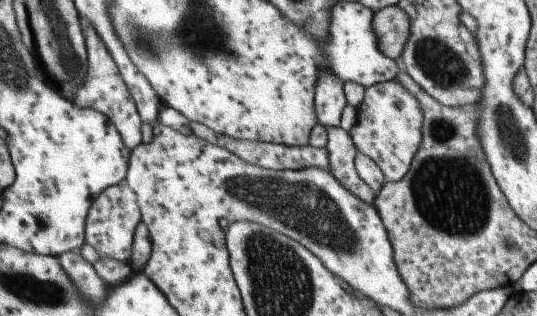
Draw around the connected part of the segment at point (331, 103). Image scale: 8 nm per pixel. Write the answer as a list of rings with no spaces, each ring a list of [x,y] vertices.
[[[321,69],[321,77],[316,87],[316,111],[318,123],[326,128],[341,127],[343,109],[348,101],[344,91],[345,81],[327,69]]]

